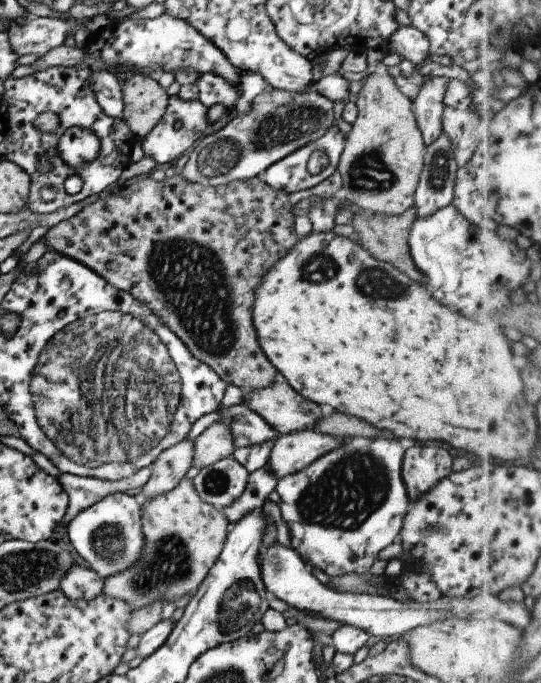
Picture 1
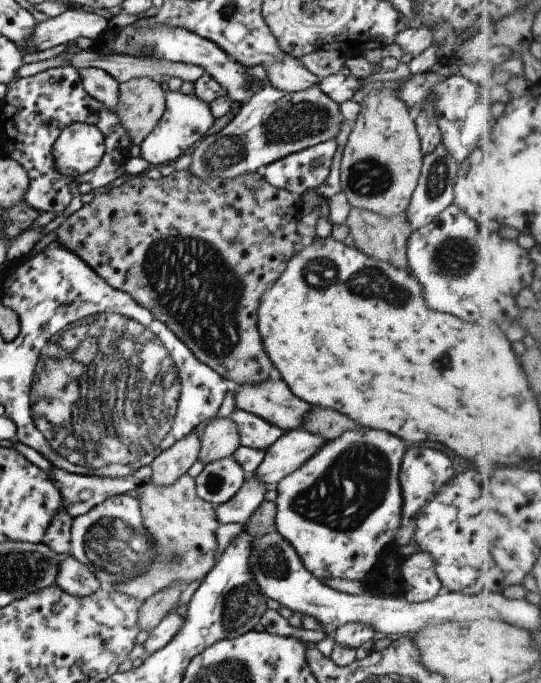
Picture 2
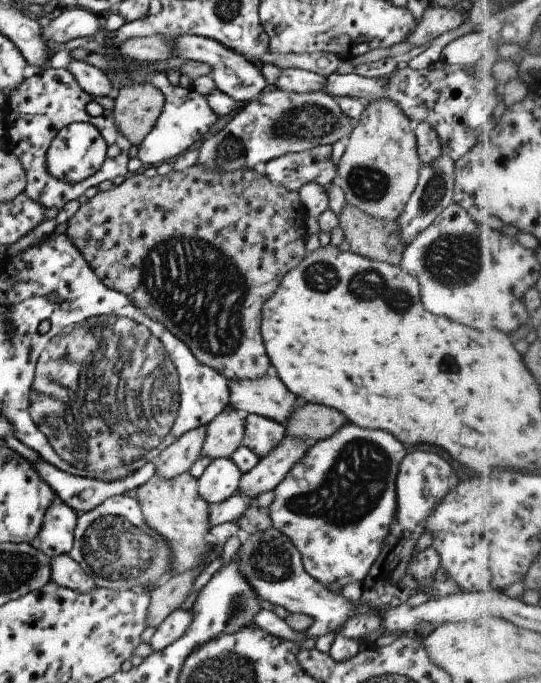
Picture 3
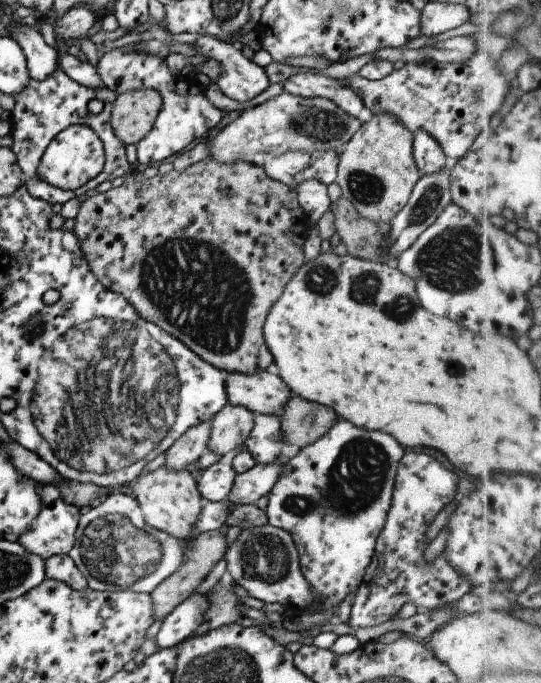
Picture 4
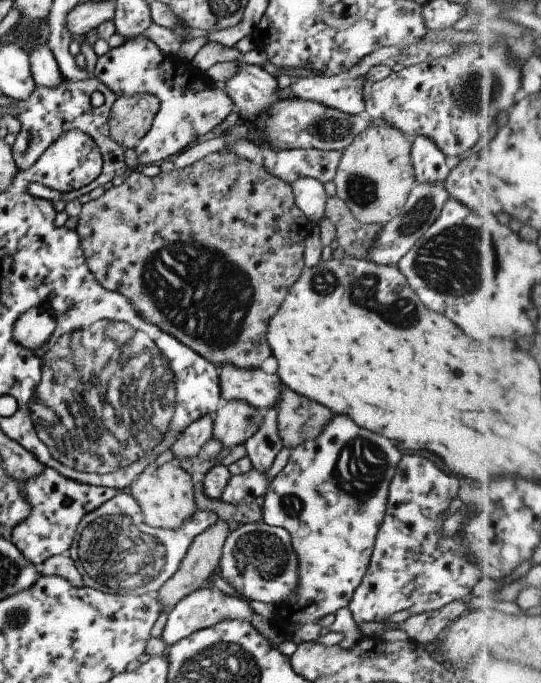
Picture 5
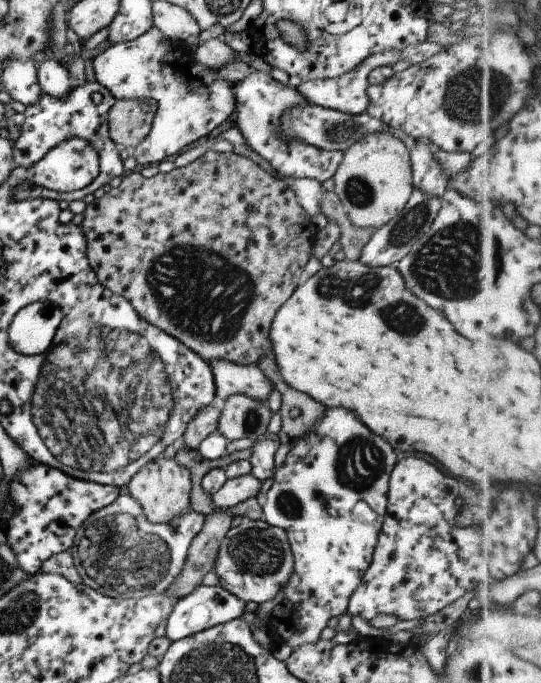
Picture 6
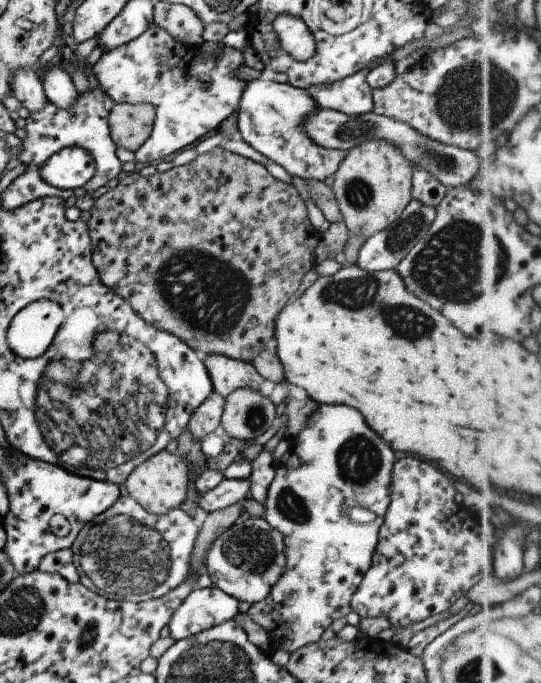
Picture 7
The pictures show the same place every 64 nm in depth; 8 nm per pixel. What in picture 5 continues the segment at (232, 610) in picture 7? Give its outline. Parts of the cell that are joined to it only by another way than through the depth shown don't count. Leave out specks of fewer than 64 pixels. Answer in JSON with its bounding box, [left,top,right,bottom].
[159,584,253,646]

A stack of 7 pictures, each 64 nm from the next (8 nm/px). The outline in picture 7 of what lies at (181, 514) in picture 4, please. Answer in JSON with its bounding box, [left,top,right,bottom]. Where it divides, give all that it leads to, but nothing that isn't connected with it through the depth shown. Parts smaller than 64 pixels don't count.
[124,450,187,515]

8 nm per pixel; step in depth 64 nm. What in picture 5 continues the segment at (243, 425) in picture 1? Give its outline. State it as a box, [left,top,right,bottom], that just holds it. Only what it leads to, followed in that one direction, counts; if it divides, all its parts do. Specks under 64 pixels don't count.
[242,406,282,474]

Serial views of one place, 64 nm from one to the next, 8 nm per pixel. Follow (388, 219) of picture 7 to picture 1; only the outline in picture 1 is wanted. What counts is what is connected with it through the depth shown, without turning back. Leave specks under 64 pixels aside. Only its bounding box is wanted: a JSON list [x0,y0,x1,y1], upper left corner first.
[335,70,425,216]

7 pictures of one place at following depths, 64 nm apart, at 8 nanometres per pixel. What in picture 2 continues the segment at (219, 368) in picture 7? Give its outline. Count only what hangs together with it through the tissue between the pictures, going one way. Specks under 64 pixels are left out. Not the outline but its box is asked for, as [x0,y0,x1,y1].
[232,378,311,432]

